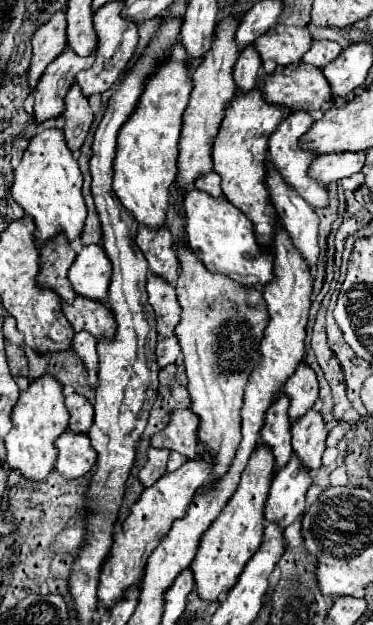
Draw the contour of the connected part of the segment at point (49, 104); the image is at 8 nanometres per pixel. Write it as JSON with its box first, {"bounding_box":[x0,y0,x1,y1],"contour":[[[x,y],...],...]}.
{"bounding_box":[34,46,96,122],"contour":[[[66,46],[62,54],[54,62],[50,62],[50,66],[42,74],[34,92],[36,96],[34,120],[36,122],[46,122],[64,112],[64,98],[66,98],[68,88],[74,84],[74,76],[80,70],[90,68],[90,64],[94,64],[94,56],[96,56],[96,50],[90,56],[82,58],[70,52],[70,46]]]}

